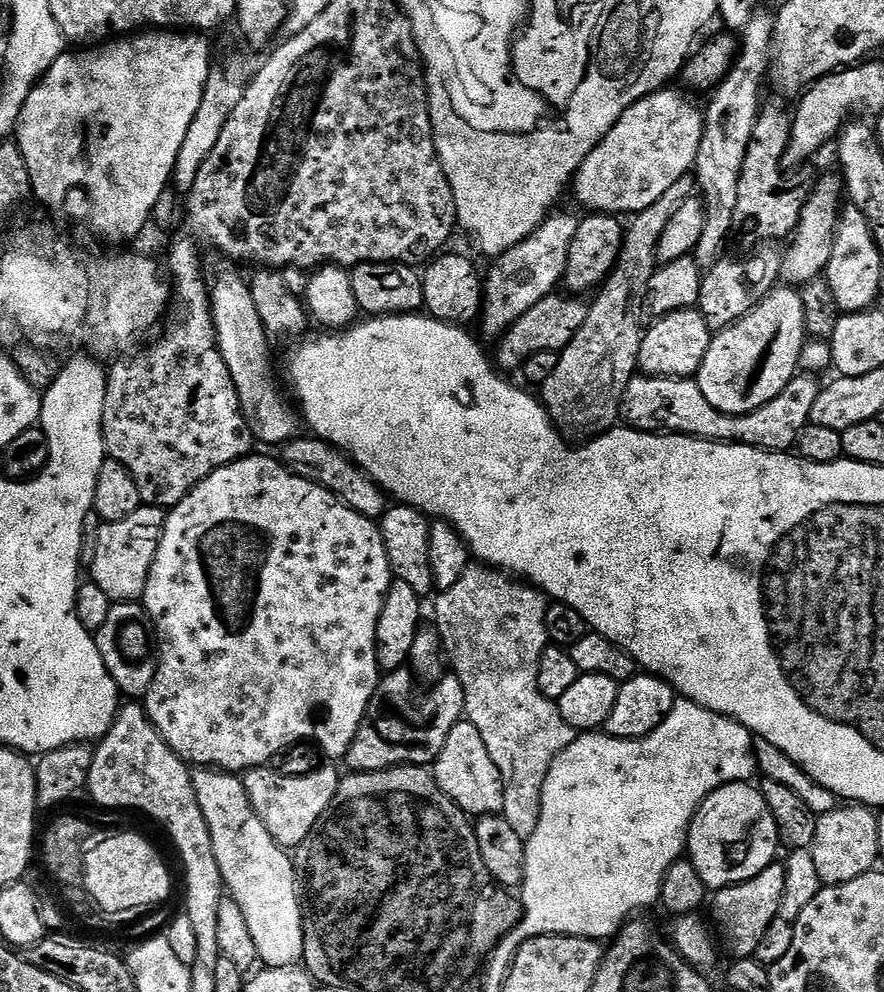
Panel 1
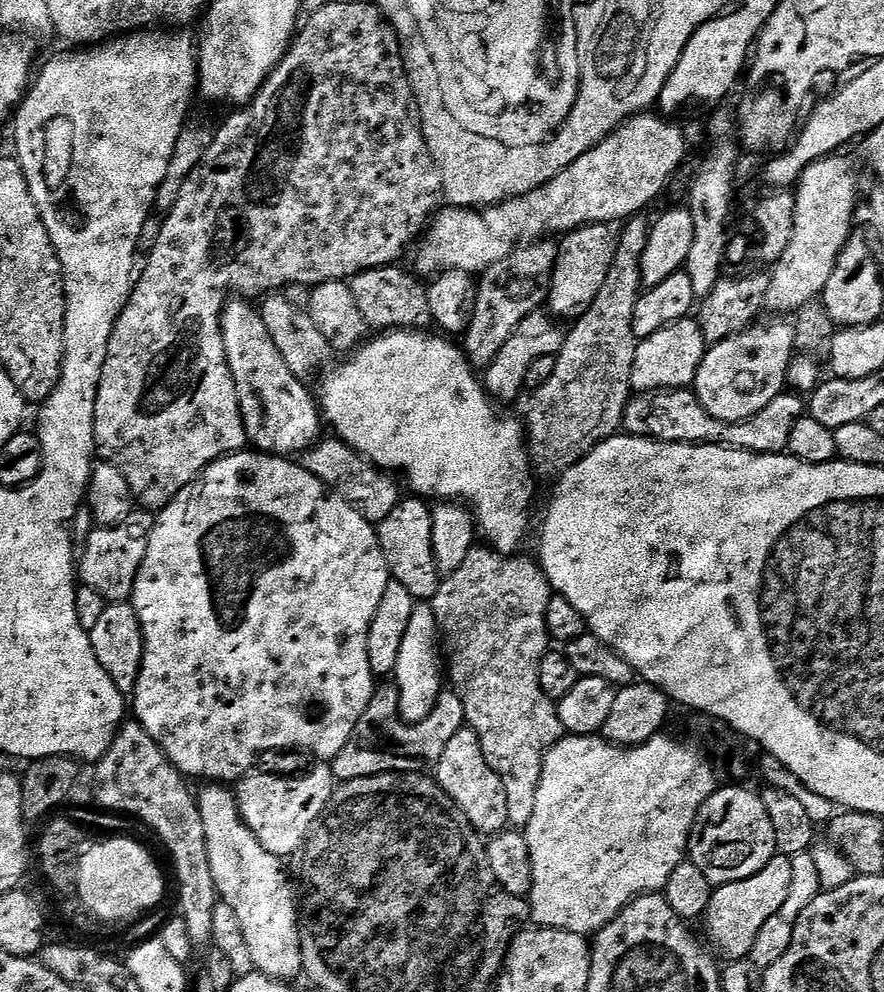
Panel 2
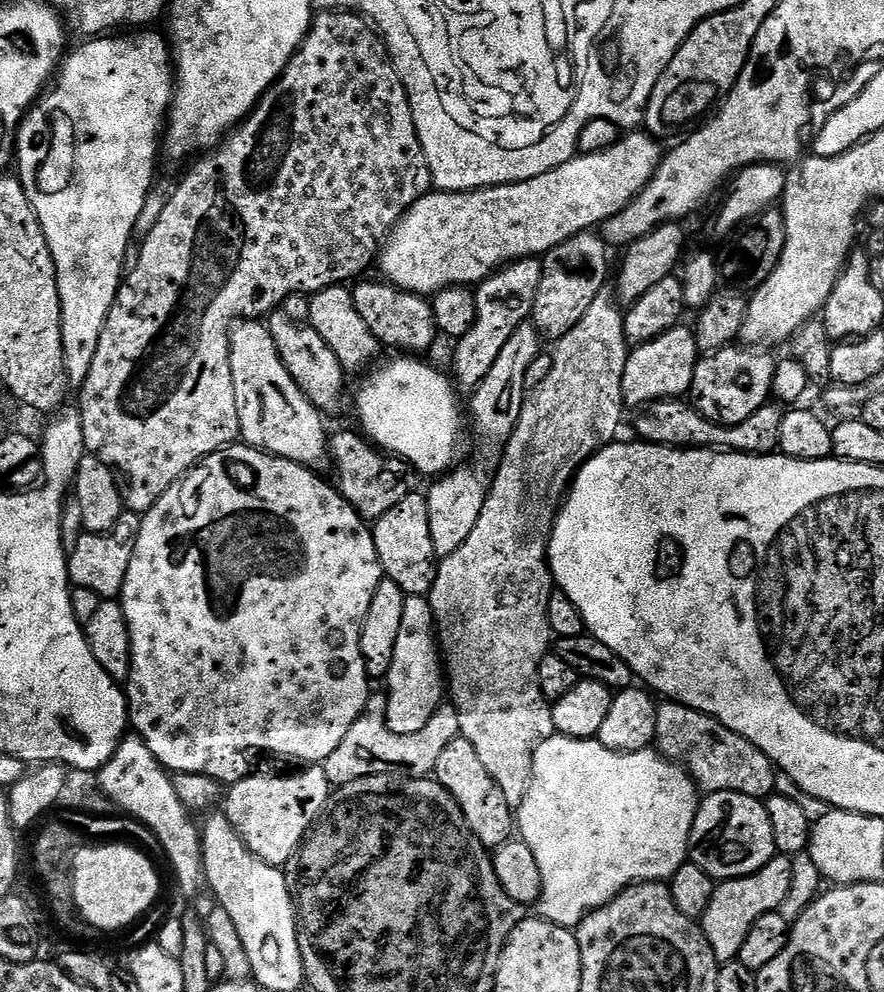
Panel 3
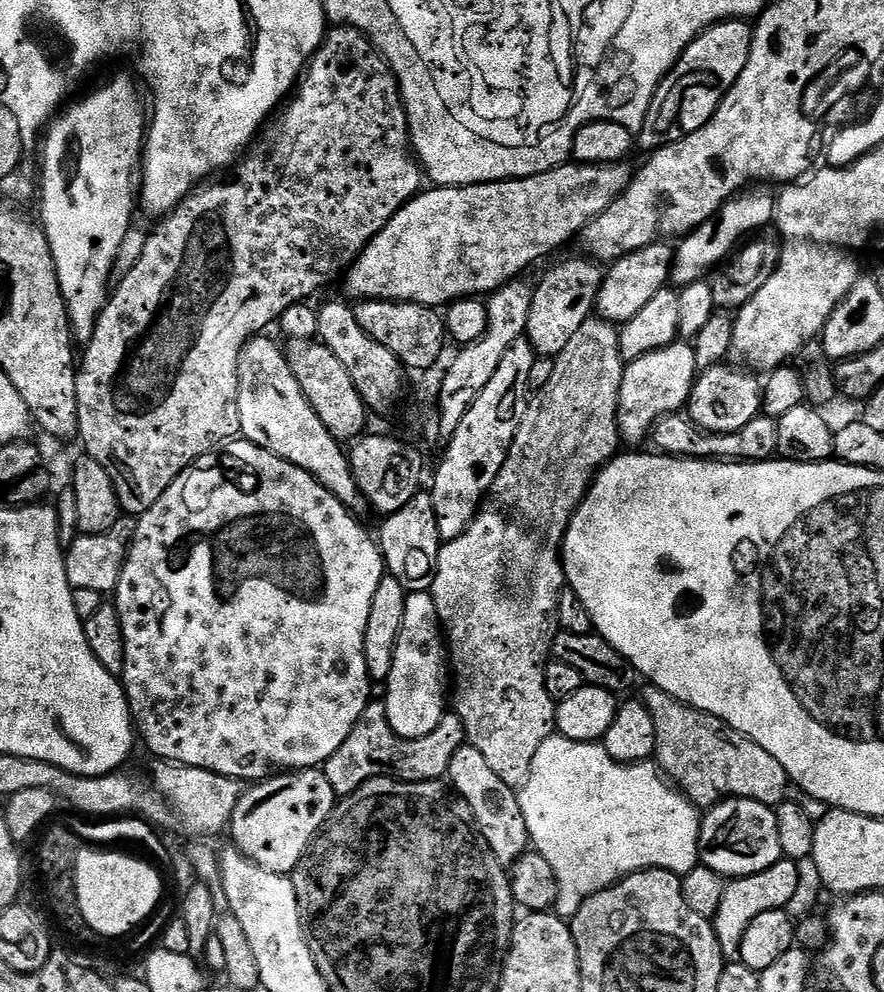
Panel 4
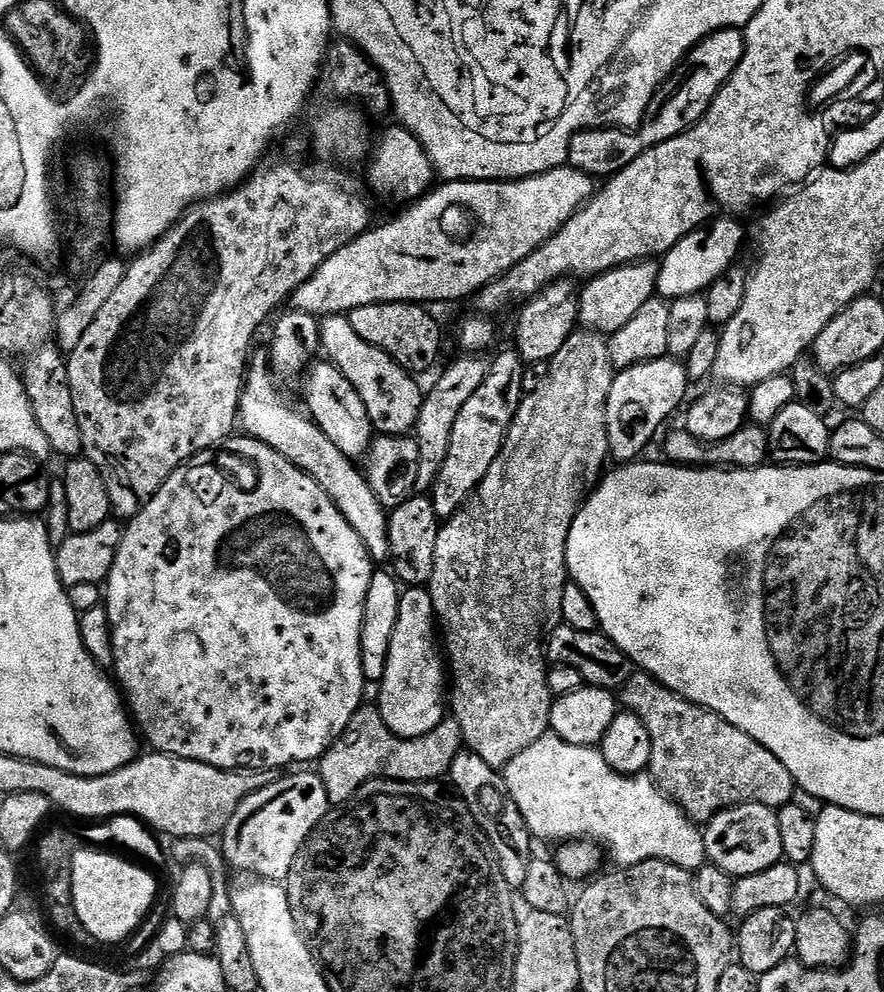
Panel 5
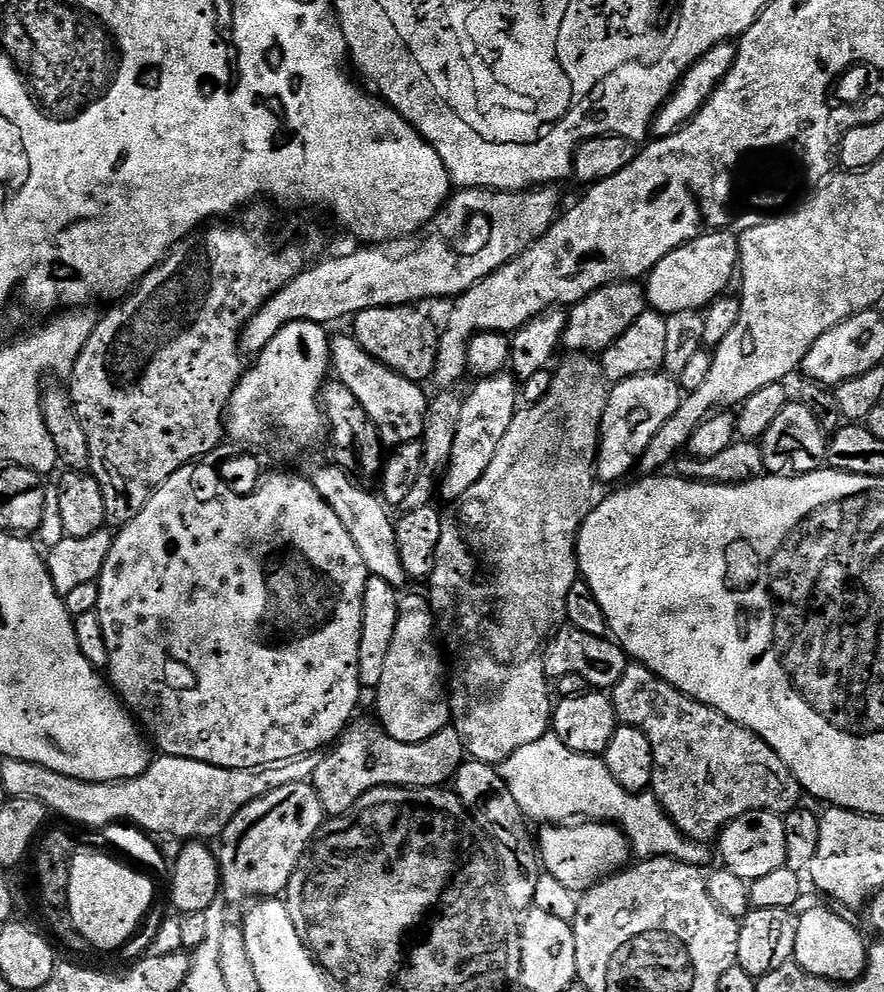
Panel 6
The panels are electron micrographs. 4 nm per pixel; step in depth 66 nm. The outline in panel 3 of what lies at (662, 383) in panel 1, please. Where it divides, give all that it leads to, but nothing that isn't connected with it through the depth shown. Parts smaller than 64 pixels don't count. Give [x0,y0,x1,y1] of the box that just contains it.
[636,398,785,456]

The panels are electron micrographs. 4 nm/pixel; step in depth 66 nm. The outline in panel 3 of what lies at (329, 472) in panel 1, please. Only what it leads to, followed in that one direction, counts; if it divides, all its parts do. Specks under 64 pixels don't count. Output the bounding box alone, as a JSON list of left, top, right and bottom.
[330,431,417,522]

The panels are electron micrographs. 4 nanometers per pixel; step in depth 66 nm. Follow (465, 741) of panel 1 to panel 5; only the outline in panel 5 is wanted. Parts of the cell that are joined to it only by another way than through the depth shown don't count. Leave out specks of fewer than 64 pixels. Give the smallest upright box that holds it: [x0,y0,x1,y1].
[450,750,534,890]

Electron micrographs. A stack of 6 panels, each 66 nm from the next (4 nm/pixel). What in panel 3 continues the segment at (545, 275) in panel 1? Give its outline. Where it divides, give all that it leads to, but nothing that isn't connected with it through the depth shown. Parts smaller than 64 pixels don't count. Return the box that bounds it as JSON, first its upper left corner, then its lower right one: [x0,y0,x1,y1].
[451,259,544,389]

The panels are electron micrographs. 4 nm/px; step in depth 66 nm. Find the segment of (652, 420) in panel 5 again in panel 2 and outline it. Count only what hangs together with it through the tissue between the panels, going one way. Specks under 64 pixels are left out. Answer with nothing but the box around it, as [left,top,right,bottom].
[632,318,706,393]

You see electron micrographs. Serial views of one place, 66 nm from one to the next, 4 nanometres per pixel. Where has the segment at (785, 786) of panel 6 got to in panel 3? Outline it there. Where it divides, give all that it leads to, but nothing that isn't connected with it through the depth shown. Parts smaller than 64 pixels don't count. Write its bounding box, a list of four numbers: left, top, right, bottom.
[654,702,778,798]

